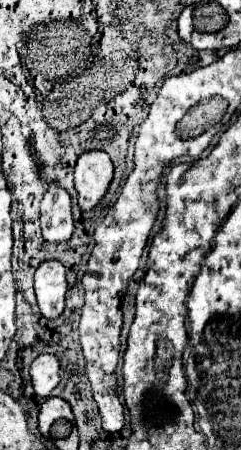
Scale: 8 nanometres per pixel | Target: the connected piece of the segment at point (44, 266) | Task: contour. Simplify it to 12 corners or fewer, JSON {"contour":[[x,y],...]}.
{"contour":[[43,261],[35,273],[41,313],[55,319],[65,307],[65,267]]}

